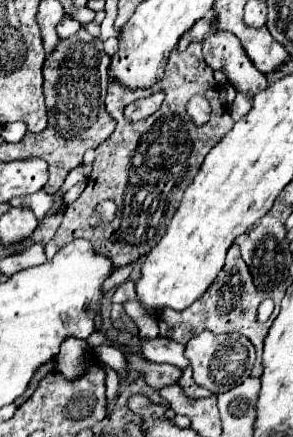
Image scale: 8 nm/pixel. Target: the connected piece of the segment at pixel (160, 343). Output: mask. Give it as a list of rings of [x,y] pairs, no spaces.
[[[156,337],[156,339],[142,341],[142,349],[144,349],[144,355],[148,361],[170,363],[180,369],[186,369],[190,365],[190,361],[184,357],[184,345],[180,345],[172,339]]]

